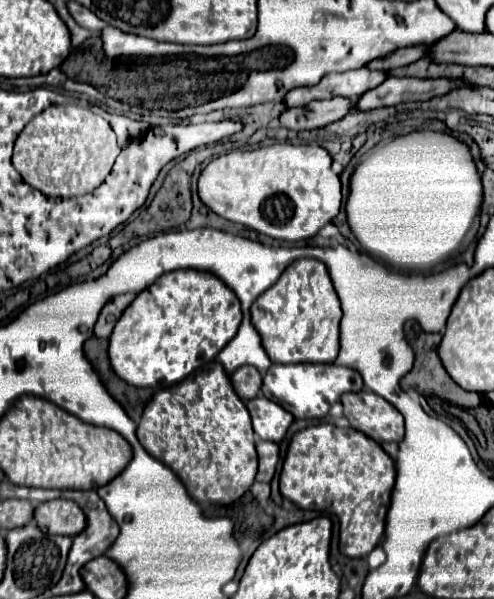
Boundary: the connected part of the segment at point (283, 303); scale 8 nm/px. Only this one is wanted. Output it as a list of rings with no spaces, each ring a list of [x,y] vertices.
[[[294,260],[278,282],[254,300],[250,314],[254,328],[262,338],[262,346],[273,363],[331,364],[336,360],[342,310],[330,274],[320,260]]]

